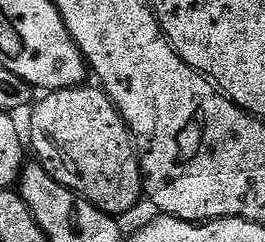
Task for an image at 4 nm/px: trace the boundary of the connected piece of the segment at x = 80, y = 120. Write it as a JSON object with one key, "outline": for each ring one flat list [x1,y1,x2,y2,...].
{"outline":[[90,87,46,92,29,113,28,144,38,155,37,163,57,184,82,196,107,216,122,218,137,206,138,199,143,199,142,168,138,165,134,138,118,107,101,87]]}

